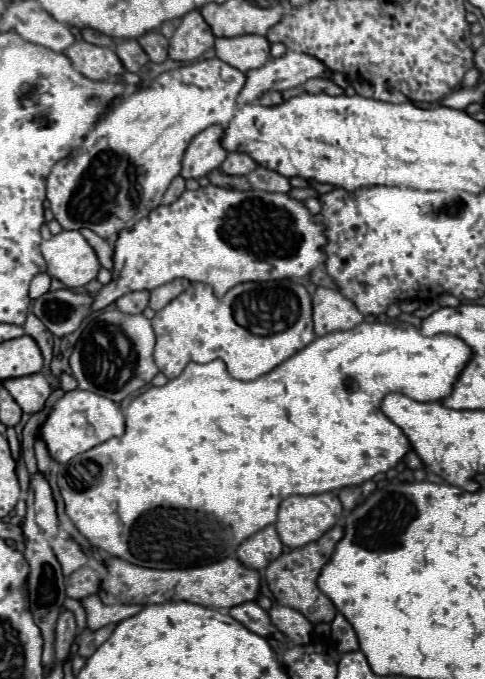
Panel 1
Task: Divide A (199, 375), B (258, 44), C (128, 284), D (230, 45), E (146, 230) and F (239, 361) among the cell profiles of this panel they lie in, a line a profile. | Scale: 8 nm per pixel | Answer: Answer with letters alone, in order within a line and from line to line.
A
B D
C E
F

